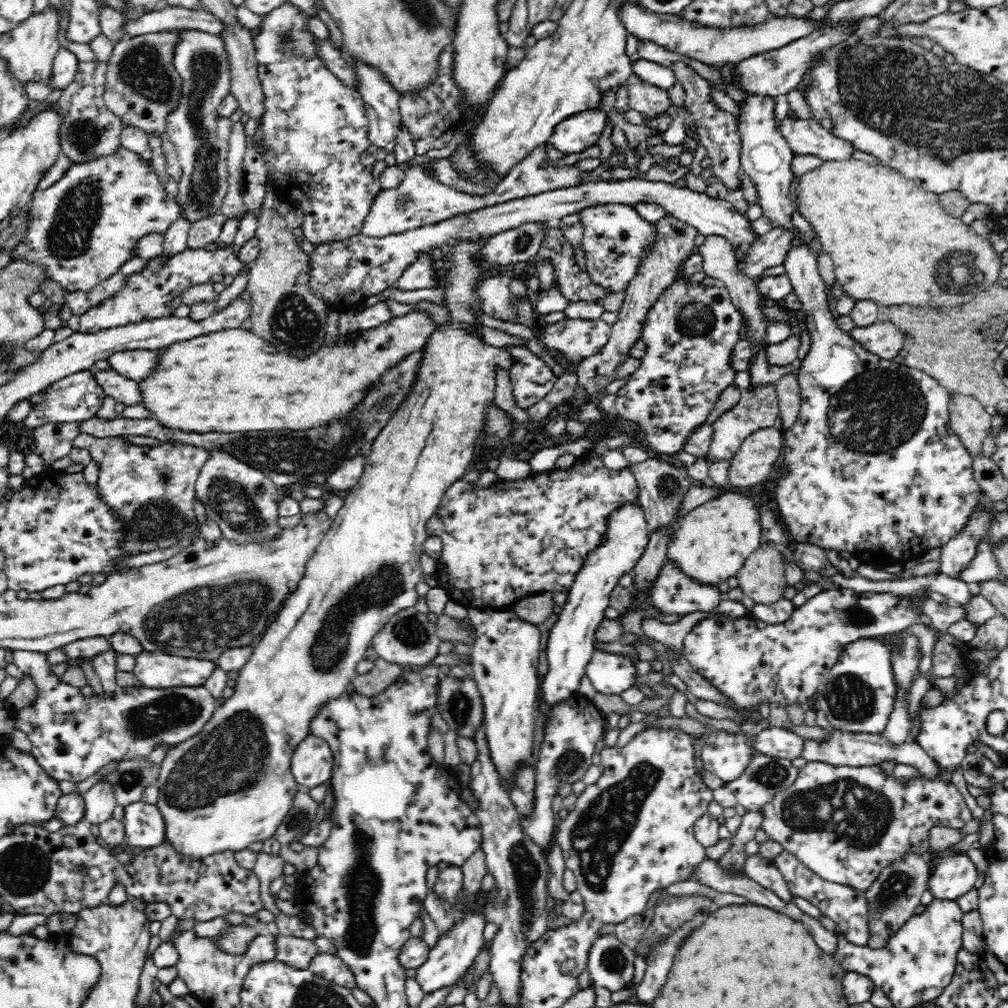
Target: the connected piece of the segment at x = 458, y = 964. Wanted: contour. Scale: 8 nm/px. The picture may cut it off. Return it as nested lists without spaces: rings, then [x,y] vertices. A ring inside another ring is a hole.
[[[480,907],[474,910],[474,913],[467,914],[465,918],[459,917],[456,926],[450,932],[441,933],[440,940],[429,950],[426,962],[416,968],[416,983],[420,985],[424,995],[450,987],[460,978],[466,976],[474,964],[474,958],[476,958],[483,946],[485,921]]]

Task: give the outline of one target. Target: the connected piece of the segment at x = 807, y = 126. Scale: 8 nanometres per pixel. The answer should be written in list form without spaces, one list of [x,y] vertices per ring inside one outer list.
[[[792,113],[778,121],[776,131],[786,139],[794,156],[813,154],[822,160],[848,160],[854,147],[834,136],[814,119],[804,119]]]

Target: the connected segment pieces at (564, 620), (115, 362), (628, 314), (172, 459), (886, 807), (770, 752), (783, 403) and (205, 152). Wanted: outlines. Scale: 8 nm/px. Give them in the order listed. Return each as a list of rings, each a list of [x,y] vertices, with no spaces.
[[[628,505],[627,507],[619,508],[619,511],[613,514],[613,519],[609,522],[608,542],[602,548],[598,548],[596,552],[590,553],[589,559],[583,564],[583,569],[579,572],[575,583],[568,592],[568,598],[562,607],[559,619],[552,627],[546,648],[548,672],[541,676],[539,688],[539,701],[544,702],[544,706],[546,706],[544,730],[549,727],[550,723],[553,723],[553,712],[578,694],[580,680],[586,675],[587,664],[596,650],[594,648],[594,644],[596,644],[595,634],[601,621],[605,619],[604,611],[609,606],[609,592],[618,583],[618,578],[631,570],[638,558],[640,558],[640,554],[644,551],[648,541],[649,527],[642,512],[643,509],[640,509],[640,507]]]
[[[120,350],[105,358],[112,370],[130,380],[142,380],[154,366],[154,351]]]
[[[668,215],[656,225],[661,232],[661,239],[655,251],[647,256],[648,260],[646,260],[646,264],[642,265],[642,272],[636,276],[636,280],[626,290],[624,302],[617,314],[614,315],[609,340],[598,353],[573,360],[567,354],[563,354],[561,350],[548,347],[544,343],[544,338],[539,341],[539,344],[544,346],[544,350],[550,354],[550,358],[562,368],[561,375],[573,374],[578,378],[577,385],[584,388],[584,394],[586,394],[584,399],[587,399],[588,403],[600,405],[604,397],[608,396],[608,390],[606,390],[608,384],[612,384],[614,379],[620,378],[619,370],[630,357],[633,357],[634,344],[638,344],[638,340],[643,339],[650,312],[654,312],[658,302],[666,296],[666,290],[670,290],[670,286],[674,286],[674,283],[680,280],[678,274],[686,260],[698,251],[694,240],[699,232],[687,222],[679,221],[672,215]]]
[[[80,432],[72,440],[72,448],[88,448],[93,458],[99,461],[97,485],[101,488],[104,500],[125,516],[123,523],[126,536],[132,541],[128,542],[128,547],[132,551],[150,552],[172,547],[188,537],[197,526],[194,514],[194,486],[202,465],[206,464],[210,456],[206,448],[185,440],[162,440],[156,446],[142,446],[130,443],[121,437],[96,438]]]
[[[825,761],[808,762],[802,770],[799,770],[794,783],[786,789],[778,790],[767,804],[764,804],[759,810],[761,815],[761,828],[770,840],[780,842],[783,850],[790,853],[798,862],[804,864],[806,868],[814,871],[823,880],[832,881],[834,883],[846,884],[850,887],[858,888],[862,891],[867,891],[872,885],[872,882],[878,877],[878,872],[894,860],[896,856],[900,856],[904,850],[908,850],[908,846],[913,844],[913,850],[924,854],[929,846],[929,832],[937,823],[948,823],[952,829],[962,829],[973,817],[971,811],[967,808],[964,798],[957,790],[956,786],[952,784],[945,784],[938,782],[936,778],[918,780],[918,782],[907,782],[906,780],[898,780],[894,778],[885,778],[877,768],[876,765],[854,767],[849,765],[832,765],[827,764]]]
[[[766,726],[749,742],[749,746],[756,754],[792,761],[801,756],[803,738],[784,728]]]
[[[788,374],[775,384],[778,402],[777,425],[782,431],[787,431],[798,420],[801,410],[801,394],[796,374]]]
[[[187,30],[176,54],[176,69],[182,75],[181,103],[169,116],[166,135],[176,145],[180,168],[176,202],[183,222],[192,226],[204,219],[222,215],[222,204],[229,191],[228,139],[231,121],[216,115],[222,98],[229,92],[230,73],[219,37]]]

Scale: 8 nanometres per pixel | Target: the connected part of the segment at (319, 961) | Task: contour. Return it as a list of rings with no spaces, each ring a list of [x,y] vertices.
[[[318,952],[314,954],[307,969],[330,982],[344,985],[349,989],[355,986],[355,978],[350,967],[336,953]]]

